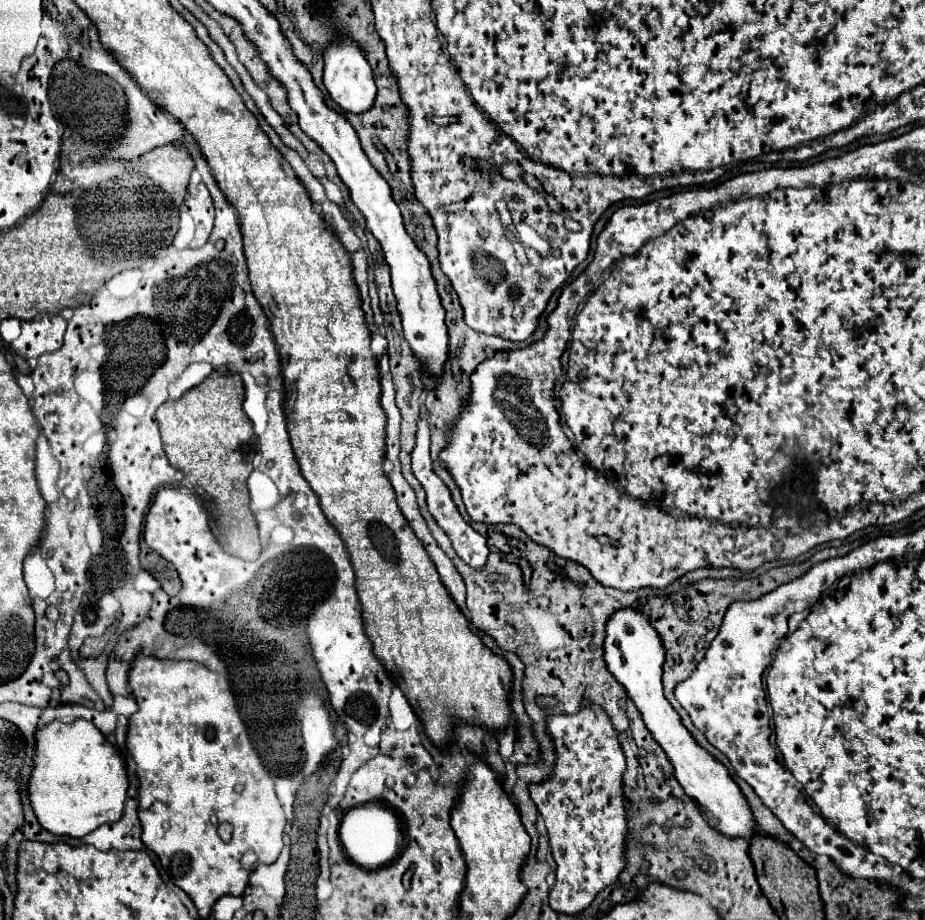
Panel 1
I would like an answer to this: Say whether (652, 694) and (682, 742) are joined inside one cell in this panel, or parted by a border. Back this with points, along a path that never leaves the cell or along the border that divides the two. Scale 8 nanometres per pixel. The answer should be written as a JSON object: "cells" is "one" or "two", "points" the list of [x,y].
{"cells":"one","points":[[662,719]]}

